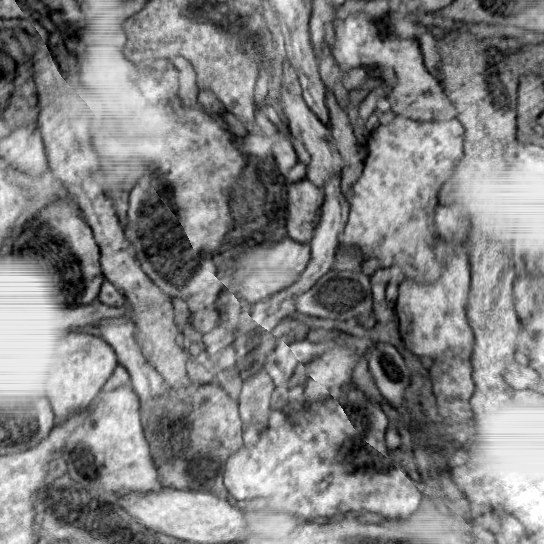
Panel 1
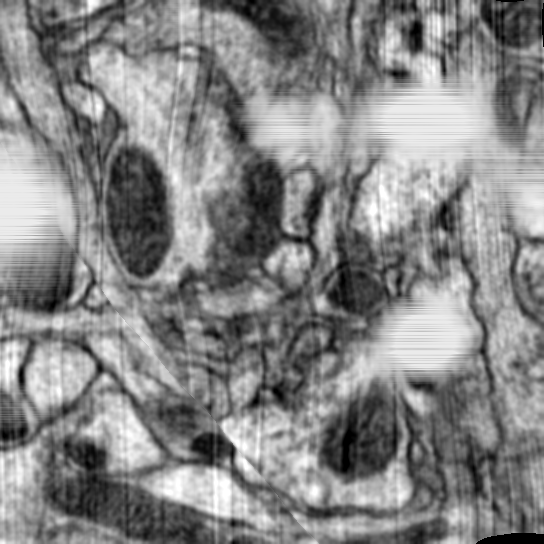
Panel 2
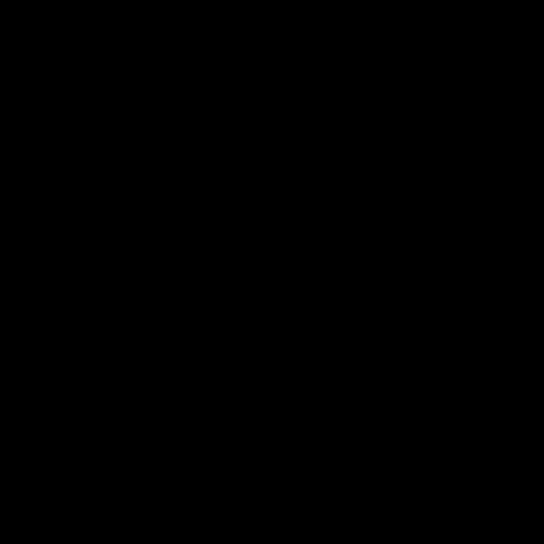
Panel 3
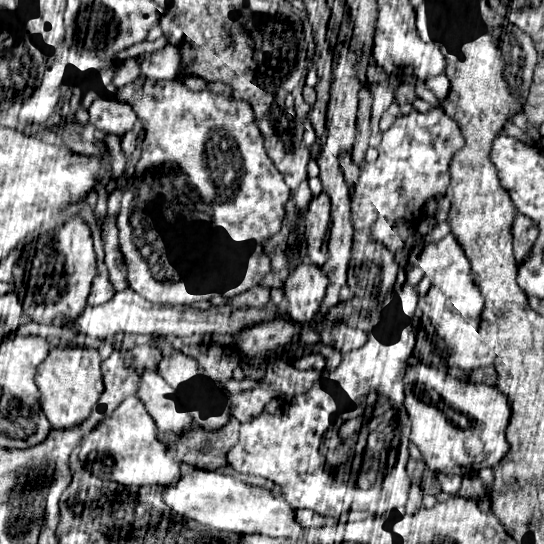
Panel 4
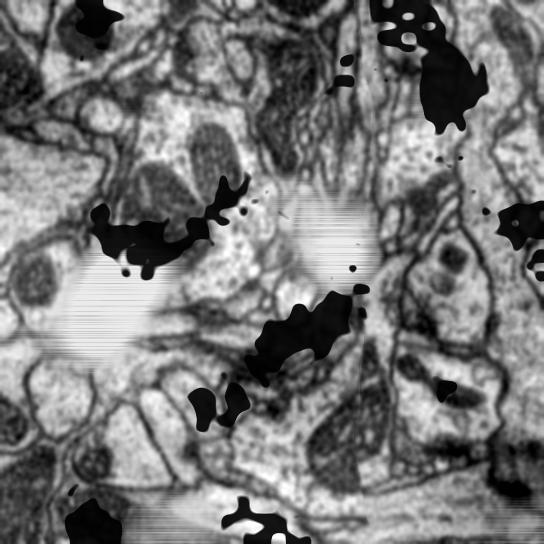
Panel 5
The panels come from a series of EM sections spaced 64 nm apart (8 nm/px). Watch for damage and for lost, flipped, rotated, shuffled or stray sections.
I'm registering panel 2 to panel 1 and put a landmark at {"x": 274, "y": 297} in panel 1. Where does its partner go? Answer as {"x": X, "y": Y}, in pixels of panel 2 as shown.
{"x": 287, "y": 304}

